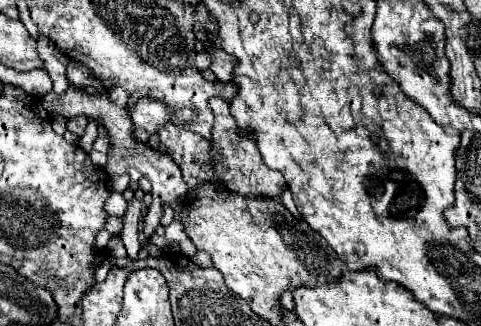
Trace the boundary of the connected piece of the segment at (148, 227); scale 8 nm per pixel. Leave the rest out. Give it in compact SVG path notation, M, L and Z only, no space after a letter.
M69 86L67 98L56 100L58 104L62 105L51 105L50 109L52 109L53 113L66 118L73 118L73 116L83 114L87 118L97 118L107 128L107 132L111 136L111 142L113 142L113 148L111 148L109 160L107 160L107 168L105 168L109 174L127 174L127 168L133 166L151 182L151 186L153 186L153 204L149 206L149 212L147 212L145 222L143 222L143 232L145 232L147 238L151 238L151 234L159 226L159 218L163 214L161 206L169 204L173 208L173 204L181 204L181 200L185 200L185 196L189 196L189 188L187 188L187 184L181 178L179 166L167 154L159 154L157 150L149 148L147 144L133 140L133 122L131 122L127 110L117 106L117 104L113 104L107 94L91 96L85 90Z

